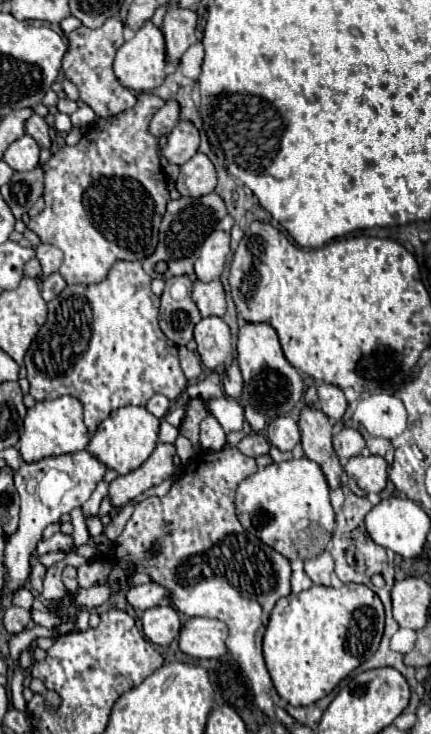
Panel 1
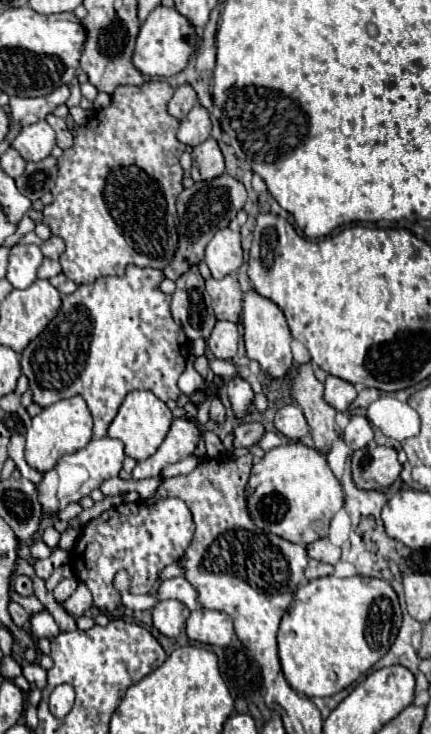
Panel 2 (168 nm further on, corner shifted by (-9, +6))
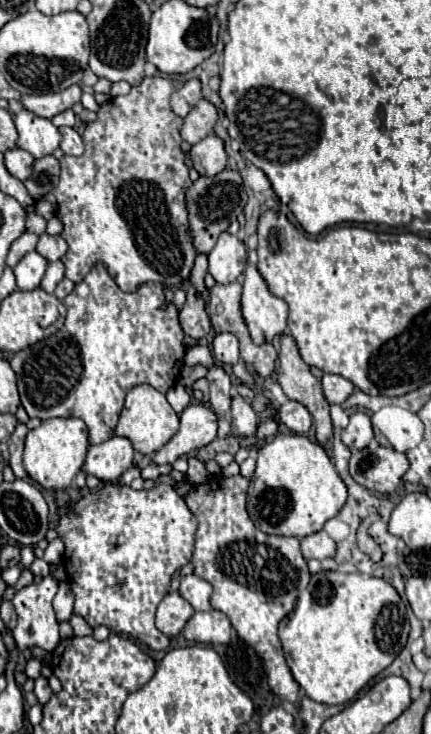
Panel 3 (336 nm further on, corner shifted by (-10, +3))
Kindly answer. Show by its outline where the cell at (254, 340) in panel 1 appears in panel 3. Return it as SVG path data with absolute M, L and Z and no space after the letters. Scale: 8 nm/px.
M256 265L246 267L246 281L242 291L242 317L250 329L256 345L264 345L286 333L288 307L282 299L274 297Z

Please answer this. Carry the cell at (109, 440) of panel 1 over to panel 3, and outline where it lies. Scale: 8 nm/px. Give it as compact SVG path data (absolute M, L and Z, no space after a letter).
M136 385L126 395L126 405L120 413L120 421L116 425L116 435L130 439L132 447L142 455L156 453L162 445L170 441L170 437L178 431L178 415L166 401L166 397L150 385Z

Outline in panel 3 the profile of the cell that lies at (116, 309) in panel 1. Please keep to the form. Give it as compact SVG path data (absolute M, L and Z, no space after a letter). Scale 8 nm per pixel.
M94 265L94 269L74 287L82 299L72 301L72 295L64 299L68 309L64 325L50 337L14 353L10 359L12 369L18 375L18 391L22 405L30 417L50 419L50 417L66 417L76 415L88 427L88 439L92 445L102 443L114 435L114 427L118 423L118 415L124 407L126 393L136 385L150 385L162 393L166 393L180 377L180 369L184 367L184 333L178 323L178 311L174 303L166 303L162 285L142 285L134 293L124 293L118 289L114 279L106 273L102 265Z

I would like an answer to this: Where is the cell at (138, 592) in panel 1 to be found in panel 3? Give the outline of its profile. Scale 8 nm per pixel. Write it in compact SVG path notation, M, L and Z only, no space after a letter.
M196 575L182 577L180 579L180 593L196 611L210 611L212 587L208 581L204 581Z

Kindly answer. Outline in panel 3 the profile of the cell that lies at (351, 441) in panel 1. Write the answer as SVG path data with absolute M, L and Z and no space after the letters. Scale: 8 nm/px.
M354 413L354 415L350 415L348 427L342 431L344 445L350 451L364 449L364 447L370 445L372 439L374 439L374 433L372 433L372 425L370 425L370 417L366 413Z

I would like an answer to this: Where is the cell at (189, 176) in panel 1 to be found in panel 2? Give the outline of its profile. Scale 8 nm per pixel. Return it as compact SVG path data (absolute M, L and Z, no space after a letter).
M207 138L203 144L195 146L191 152L191 158L193 158L193 166L191 166L193 180L209 180L225 172L223 154L215 138Z

